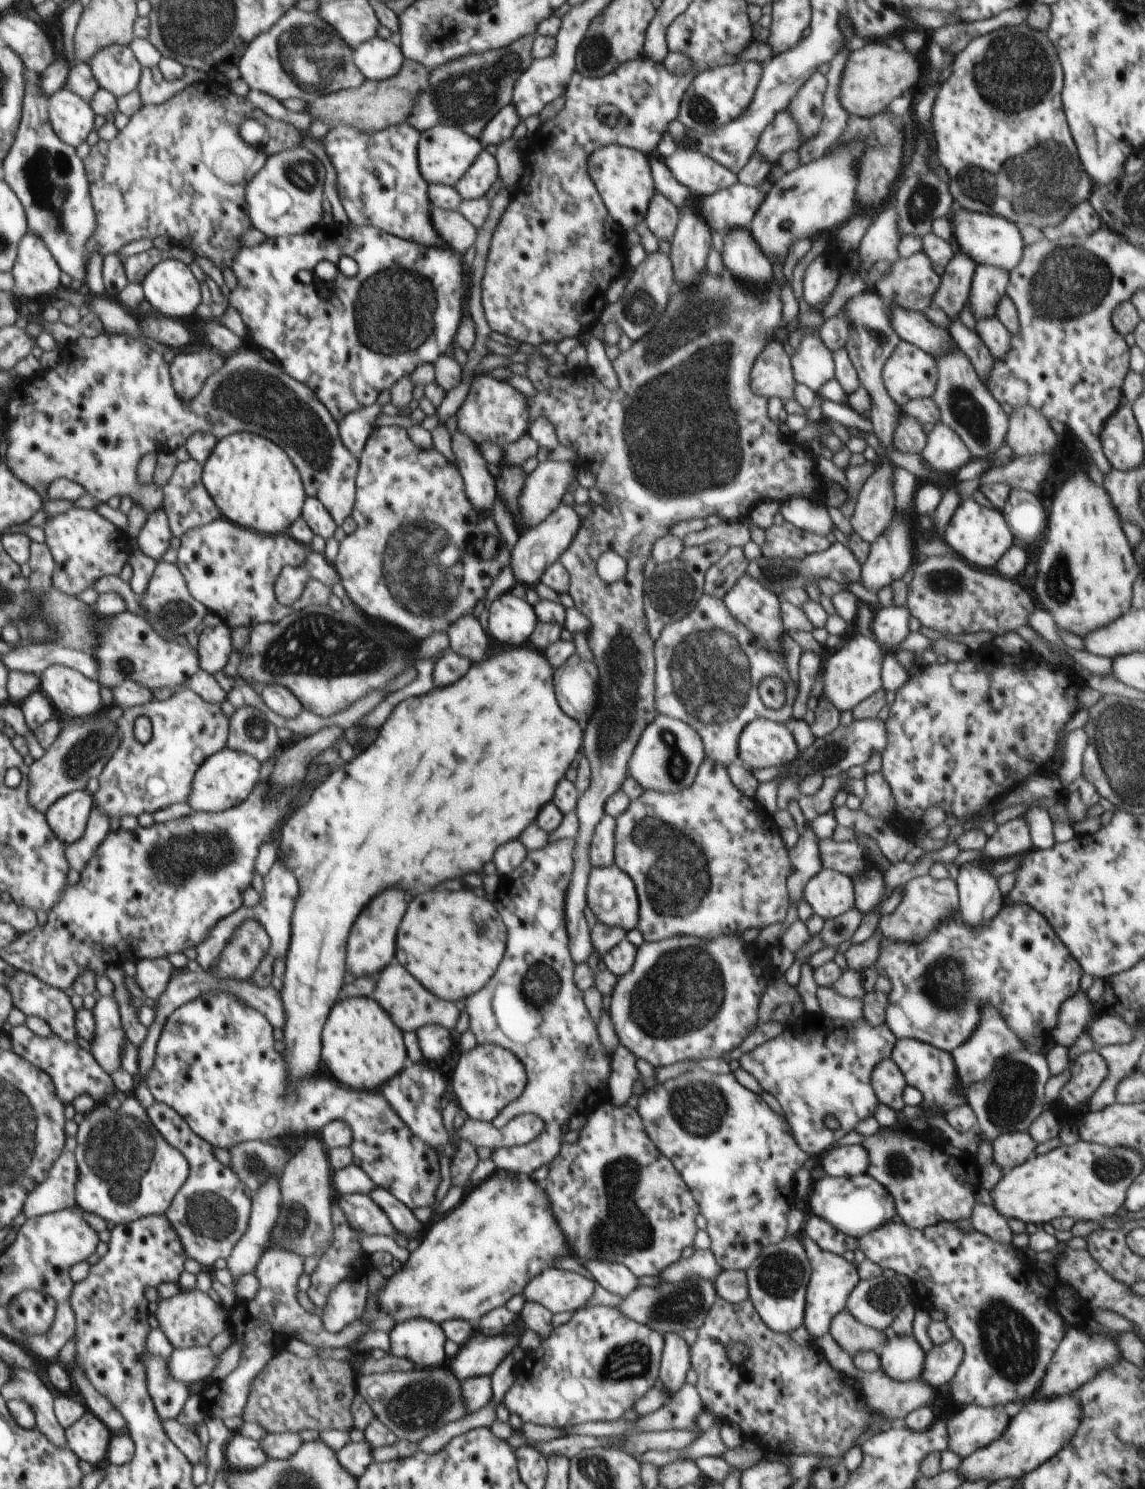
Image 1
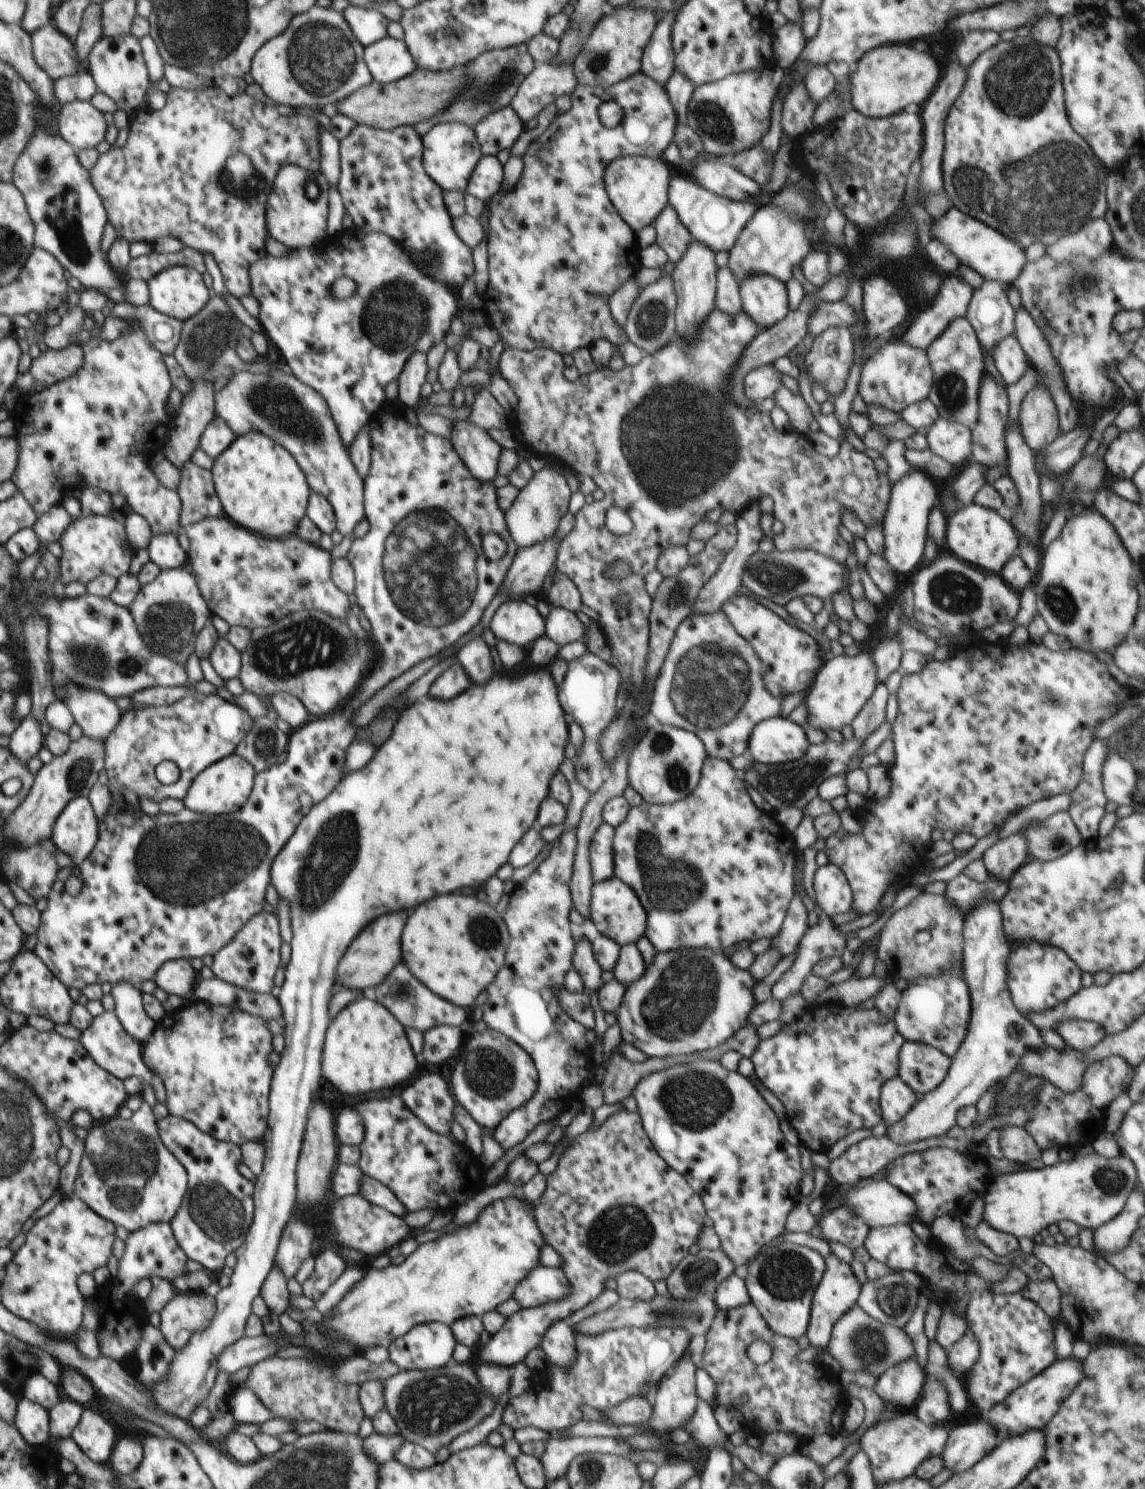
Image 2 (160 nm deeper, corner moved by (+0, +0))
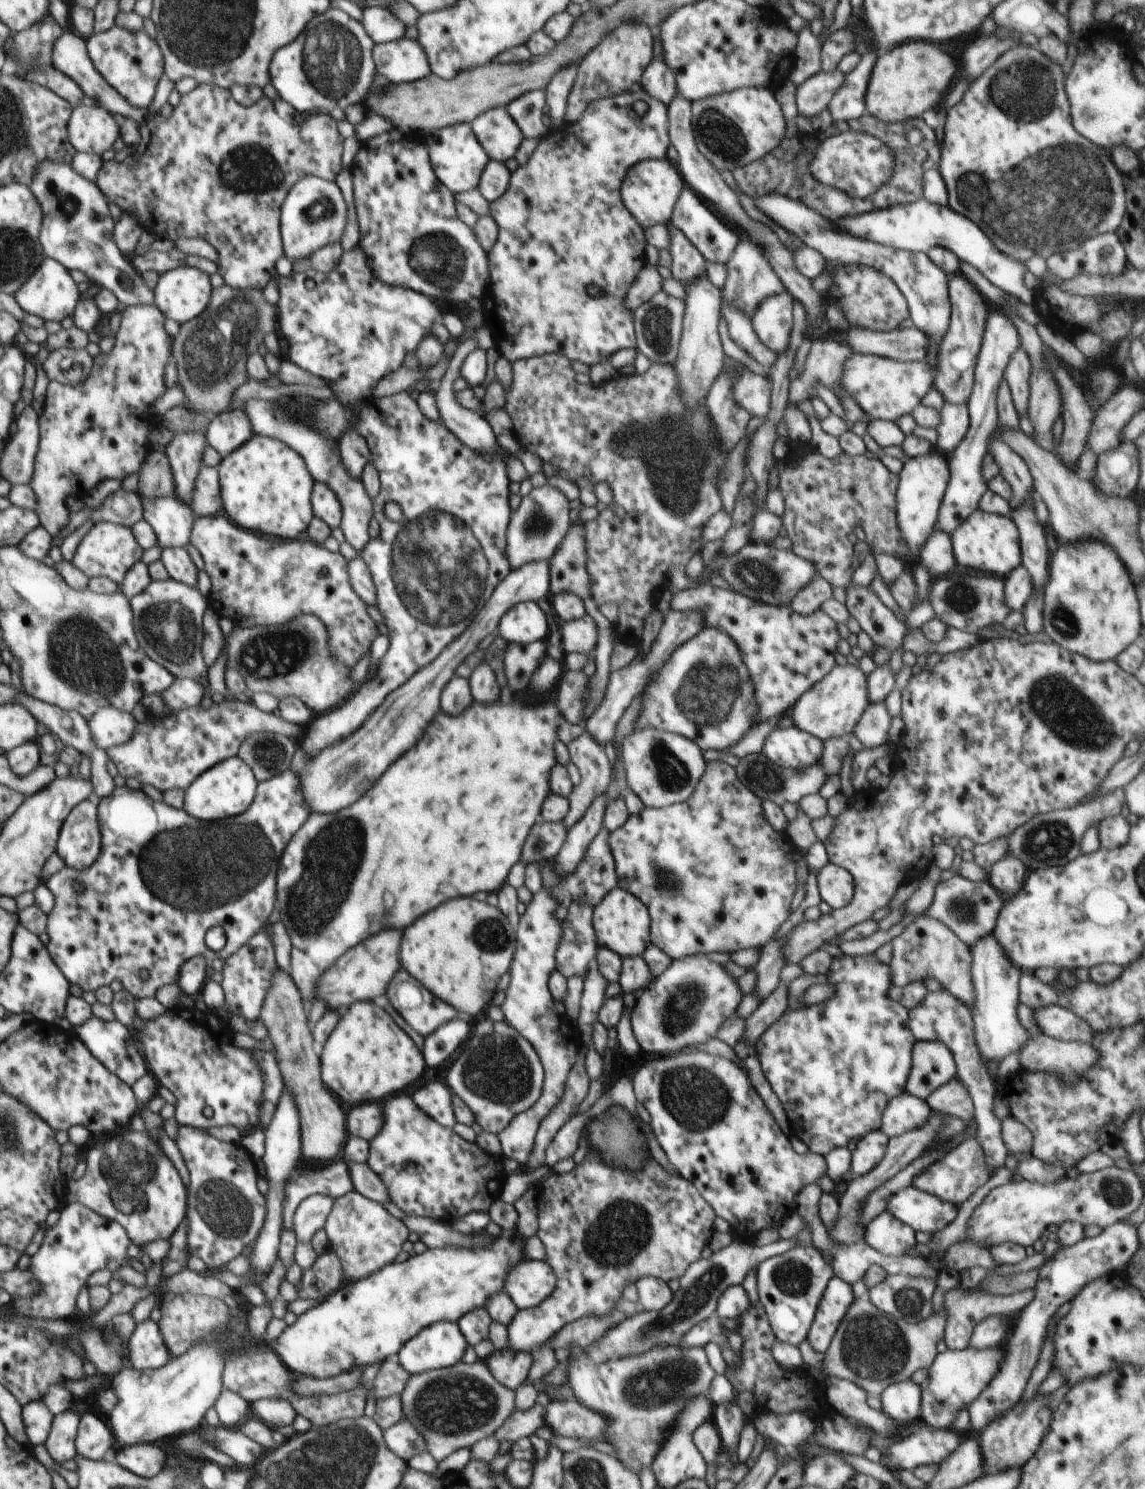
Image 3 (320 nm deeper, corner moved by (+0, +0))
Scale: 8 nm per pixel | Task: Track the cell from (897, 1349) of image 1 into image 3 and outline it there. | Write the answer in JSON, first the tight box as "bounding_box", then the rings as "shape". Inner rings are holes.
{"bounding_box":[880,1380,921,1426],"shape":[[[911,1380],[886,1387],[880,1394],[882,1411],[900,1426],[921,1421],[921,1388]]]}

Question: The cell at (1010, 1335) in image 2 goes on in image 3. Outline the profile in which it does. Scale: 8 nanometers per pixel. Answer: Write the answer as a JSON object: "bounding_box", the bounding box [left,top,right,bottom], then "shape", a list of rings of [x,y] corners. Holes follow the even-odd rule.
{"bounding_box":[865,1211,917,1256],"shape":[[[890,1211],[881,1212],[865,1226],[865,1240],[886,1256],[904,1256],[917,1242],[915,1230]]]}

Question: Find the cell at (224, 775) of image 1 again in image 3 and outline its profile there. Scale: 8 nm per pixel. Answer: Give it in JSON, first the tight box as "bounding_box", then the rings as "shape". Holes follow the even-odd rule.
{"bounding_box":[183,757,258,822],"shape":[[[230,757],[203,772],[185,790],[183,809],[203,822],[220,821],[242,814],[256,796],[258,782],[255,774],[240,757]]]}

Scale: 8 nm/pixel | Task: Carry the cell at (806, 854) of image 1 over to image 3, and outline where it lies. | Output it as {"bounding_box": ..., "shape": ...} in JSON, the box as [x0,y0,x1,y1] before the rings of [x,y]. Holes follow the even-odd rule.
{"bounding_box":[753,937,787,1001],"shape":[[[786,937],[770,940],[760,949],[759,961],[754,967],[756,982],[753,990],[760,1001],[766,1000],[781,983],[780,970],[787,964],[781,946]]]}

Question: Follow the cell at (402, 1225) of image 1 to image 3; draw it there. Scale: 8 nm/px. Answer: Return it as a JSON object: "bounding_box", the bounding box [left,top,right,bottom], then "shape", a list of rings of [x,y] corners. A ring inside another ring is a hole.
{"bounding_box":[346,1162,390,1204],"shape":[[[346,1162],[349,1168],[353,1188],[362,1196],[375,1200],[380,1204],[390,1202],[387,1188],[380,1177],[368,1166],[367,1162]]]}

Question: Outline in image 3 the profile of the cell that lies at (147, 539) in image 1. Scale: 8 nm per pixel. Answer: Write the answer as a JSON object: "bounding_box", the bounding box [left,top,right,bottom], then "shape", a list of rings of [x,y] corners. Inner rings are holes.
{"bounding_box":[160,547,199,588],"shape":[[[185,547],[163,548],[160,560],[170,578],[197,588],[199,570],[194,565]]]}

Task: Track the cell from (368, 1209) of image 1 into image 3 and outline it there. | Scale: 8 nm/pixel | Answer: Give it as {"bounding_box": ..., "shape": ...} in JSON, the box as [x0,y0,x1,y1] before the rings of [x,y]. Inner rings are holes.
{"bounding_box":[323,1188,410,1283],"shape":[[[354,1188],[334,1200],[323,1229],[328,1235],[330,1250],[340,1259],[344,1283],[356,1283],[394,1263],[410,1233],[408,1227],[388,1213],[379,1202],[362,1196]]]}

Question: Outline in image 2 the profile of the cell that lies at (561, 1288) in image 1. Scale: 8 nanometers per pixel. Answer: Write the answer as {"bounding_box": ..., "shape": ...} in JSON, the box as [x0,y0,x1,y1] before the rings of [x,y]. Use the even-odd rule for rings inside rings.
{"bounding_box":[513,1265,570,1308],"shape":[[[540,1265],[534,1268],[514,1290],[513,1298],[521,1308],[558,1302],[570,1294],[570,1280],[561,1268]]]}

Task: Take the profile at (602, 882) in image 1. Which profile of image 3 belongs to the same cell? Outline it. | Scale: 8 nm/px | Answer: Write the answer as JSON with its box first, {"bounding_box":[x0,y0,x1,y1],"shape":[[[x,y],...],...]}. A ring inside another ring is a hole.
{"bounding_box":[593,887,651,957],"shape":[[[616,887],[610,891],[599,905],[593,908],[593,927],[600,947],[609,948],[612,952],[625,957],[641,957],[650,940],[649,928],[651,918],[646,905],[626,889]]]}

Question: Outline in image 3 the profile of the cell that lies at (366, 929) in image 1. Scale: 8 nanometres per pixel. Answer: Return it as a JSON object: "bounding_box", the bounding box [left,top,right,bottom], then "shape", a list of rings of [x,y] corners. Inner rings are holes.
{"bounding_box":[315,930,402,1011],"shape":[[[386,930],[354,946],[327,968],[316,981],[315,998],[324,1000],[327,1010],[342,1011],[358,1001],[378,1001],[385,996],[390,979],[401,968],[399,948],[402,932]]]}

